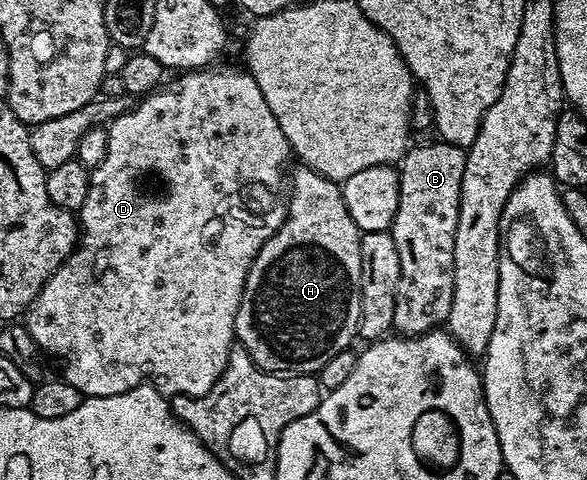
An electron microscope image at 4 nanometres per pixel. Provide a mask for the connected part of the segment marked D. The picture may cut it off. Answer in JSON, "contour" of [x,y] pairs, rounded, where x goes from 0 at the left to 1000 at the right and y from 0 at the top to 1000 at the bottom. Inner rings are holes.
{"contour":[[[334,144],[317,150],[310,158],[307,173],[279,179],[261,198],[239,204],[233,219],[225,221],[221,231],[215,231],[206,244],[199,244],[181,267],[186,285],[186,310],[179,319],[179,335],[172,335],[172,344],[165,344],[155,356],[155,383],[152,385],[152,410],[145,410],[145,427],[131,444],[131,463],[138,475],[138,496],[126,523],[121,525],[118,538],[107,546],[104,556],[90,569],[87,583],[70,602],[70,610],[58,627],[55,627],[49,646],[43,656],[43,679],[46,690],[56,702],[61,725],[68,733],[75,731],[80,740],[89,740],[101,754],[99,779],[118,802],[124,802],[124,810],[136,815],[145,827],[170,831],[172,827],[193,827],[213,819],[220,810],[227,810],[242,798],[256,798],[273,808],[279,825],[293,823],[329,823],[342,825],[356,819],[356,810],[363,810],[363,802],[376,785],[376,777],[387,758],[387,746],[394,733],[397,717],[402,713],[400,702],[400,663],[404,660],[404,644],[407,629],[414,617],[414,596],[421,583],[424,560],[431,552],[431,544],[438,535],[438,527],[451,510],[451,502],[458,494],[465,494],[465,485],[486,460],[489,450],[489,417],[491,400],[486,396],[486,356],[482,365],[482,346],[489,340],[489,329],[497,329],[499,317],[492,294],[486,285],[486,277],[479,277],[479,260],[472,260],[472,248],[465,244],[465,235],[458,229],[458,219],[451,213],[451,202],[445,202],[445,185],[438,177],[438,169],[419,146],[409,148],[359,148],[366,144]]]}

